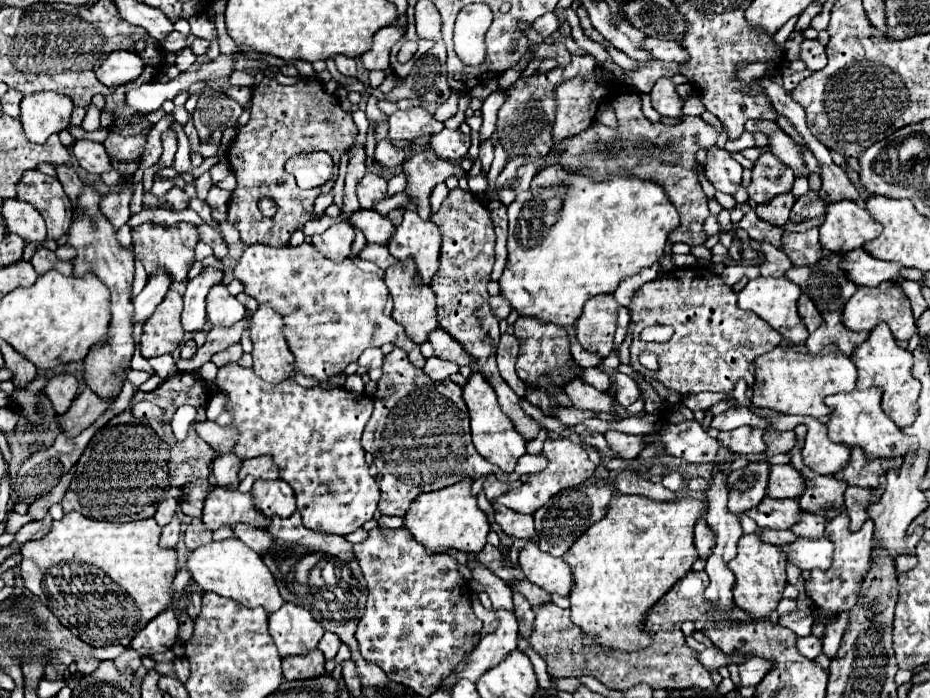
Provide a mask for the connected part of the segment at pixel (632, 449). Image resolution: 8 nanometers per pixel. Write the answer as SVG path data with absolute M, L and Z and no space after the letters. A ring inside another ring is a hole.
M610 429L604 433L604 437L608 445L616 451L616 455L622 459L634 459L644 449L644 435L626 435Z

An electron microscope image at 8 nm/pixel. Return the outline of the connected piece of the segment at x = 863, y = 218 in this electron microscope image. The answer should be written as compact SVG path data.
M840 199L828 205L824 223L820 225L820 243L828 251L852 251L866 241L876 239L882 225L856 201Z

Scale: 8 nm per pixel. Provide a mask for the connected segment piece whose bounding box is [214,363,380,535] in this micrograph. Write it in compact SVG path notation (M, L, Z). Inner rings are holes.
M228 363L218 369L214 379L220 391L228 395L228 411L232 399L232 425L240 431L240 439L234 447L234 453L240 459L250 459L256 455L272 455L274 463L280 469L280 479L284 479L296 495L298 511L308 529L328 531L334 535L348 535L362 527L372 519L380 489L378 481L368 473L368 465L364 461L364 449L360 445L362 431L372 415L374 401L368 395L356 395L342 387L320 389L320 387L302 387L294 379L284 379L280 383L266 383L256 377L252 367L240 367L238 363Z

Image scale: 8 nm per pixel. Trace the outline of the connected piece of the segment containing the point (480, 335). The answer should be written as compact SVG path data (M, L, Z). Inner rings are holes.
M452 189L448 197L444 199L442 207L430 217L442 231L442 249L440 249L440 269L436 277L432 277L432 289L436 293L436 311L438 311L438 327L448 331L472 357L472 371L480 371L486 381L492 385L500 409L506 413L506 417L512 421L516 431L526 439L536 439L540 433L540 423L534 421L530 415L524 413L520 407L520 397L508 387L508 383L500 377L494 349L500 341L500 329L498 329L498 317L492 313L492 307L488 303L488 283L490 273L494 265L494 225L490 219L490 209L476 199L474 193Z

